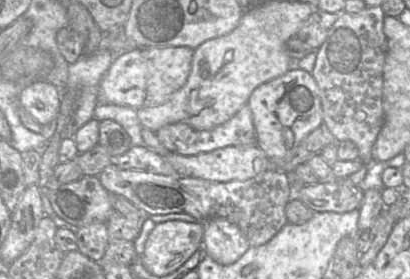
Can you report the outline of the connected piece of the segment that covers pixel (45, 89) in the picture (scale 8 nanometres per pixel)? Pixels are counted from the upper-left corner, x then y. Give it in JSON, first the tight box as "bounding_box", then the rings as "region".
{"bounding_box":[18,80,61,125],"region":[[[36,80],[24,87],[18,100],[41,125],[56,119],[61,105],[60,90],[46,80]]]}

